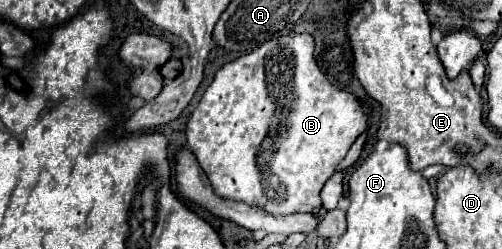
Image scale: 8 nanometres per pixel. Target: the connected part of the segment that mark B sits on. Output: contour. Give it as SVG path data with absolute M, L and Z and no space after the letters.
M290 33L290 35L278 35L266 43L262 43L258 49L226 63L224 67L218 69L218 73L214 75L214 81L210 83L210 87L206 89L204 97L200 99L198 107L192 111L188 125L186 125L186 139L188 139L188 147L194 151L200 167L204 169L204 173L208 175L216 195L232 199L232 201L242 201L248 205L256 205L266 209L268 213L276 213L276 215L292 215L292 213L304 213L304 211L314 211L318 207L322 207L322 197L320 191L324 187L324 183L328 181L328 177L336 171L338 163L346 157L348 149L352 147L352 143L356 141L356 137L368 127L366 123L366 115L362 111L360 101L352 95L346 93L342 89L338 89L336 85L332 85L326 77L326 73L318 67L316 59L314 59L314 37L310 33Z

